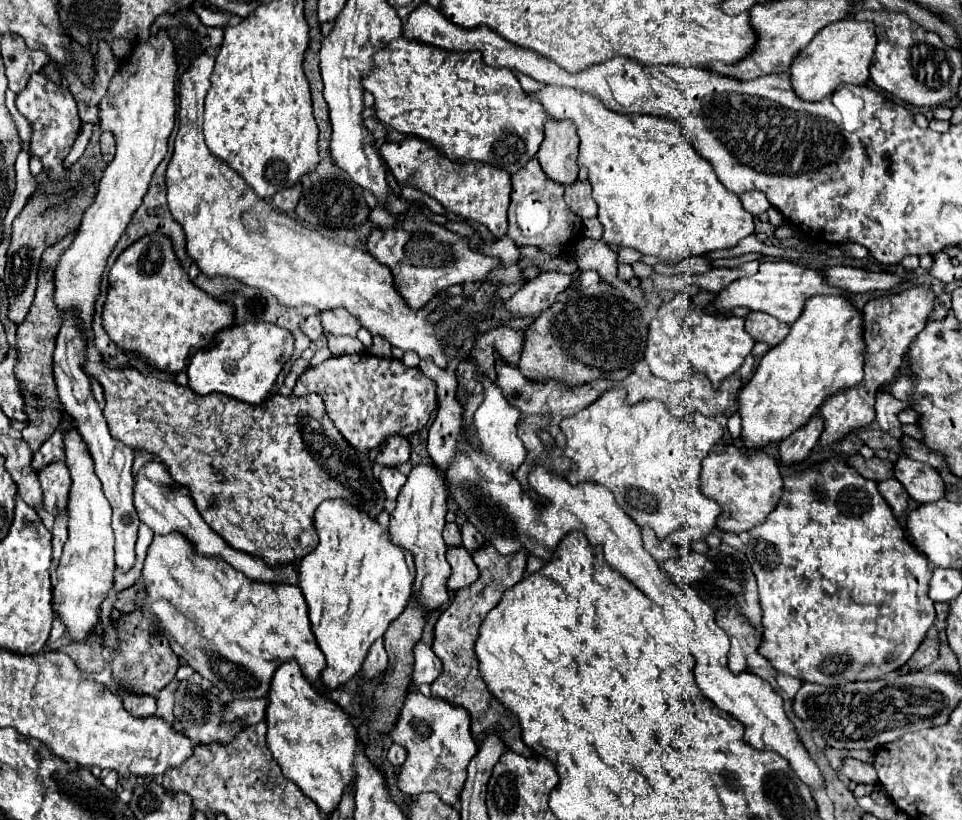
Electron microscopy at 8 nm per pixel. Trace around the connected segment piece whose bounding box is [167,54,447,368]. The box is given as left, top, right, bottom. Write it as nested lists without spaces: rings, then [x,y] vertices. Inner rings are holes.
[[[203,54],[191,62],[191,68],[181,76],[179,88],[179,132],[175,138],[175,152],[167,166],[167,202],[173,218],[183,226],[187,236],[187,252],[197,262],[199,270],[207,276],[231,276],[243,280],[243,284],[269,290],[277,300],[285,306],[313,306],[319,312],[331,308],[347,308],[363,328],[367,328],[373,336],[385,338],[391,346],[401,348],[403,352],[417,352],[419,358],[431,358],[437,366],[447,368],[447,354],[443,344],[437,340],[437,324],[429,322],[429,316],[437,312],[437,308],[419,308],[413,310],[407,306],[405,298],[397,292],[393,274],[387,266],[377,262],[369,252],[359,248],[351,248],[339,244],[335,240],[325,238],[317,230],[311,230],[297,222],[295,218],[275,210],[267,200],[255,196],[249,184],[239,178],[239,174],[231,172],[229,164],[217,160],[203,138],[203,100],[207,90],[211,88],[213,74],[213,58]],[[243,212],[251,212],[251,222],[243,218]]]

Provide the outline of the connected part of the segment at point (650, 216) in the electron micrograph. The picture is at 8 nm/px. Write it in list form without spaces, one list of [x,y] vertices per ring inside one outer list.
[[[545,84],[539,92],[527,94],[527,98],[539,102],[553,120],[571,120],[577,126],[577,134],[581,138],[577,164],[589,170],[593,198],[599,204],[605,244],[635,248],[643,254],[653,254],[659,260],[675,264],[689,256],[731,248],[755,232],[755,220],[743,210],[739,196],[719,184],[711,164],[691,148],[675,120],[649,114],[617,114],[605,108],[593,94],[549,84]]]

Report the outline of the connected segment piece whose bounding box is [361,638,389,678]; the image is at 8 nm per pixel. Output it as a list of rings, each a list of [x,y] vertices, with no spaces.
[[[379,638],[377,642],[373,642],[373,646],[371,646],[371,650],[369,650],[369,654],[367,654],[365,662],[363,662],[361,674],[363,674],[365,678],[377,676],[379,672],[383,672],[383,670],[387,668],[387,660],[389,660],[389,656],[387,656],[387,652],[385,652],[383,638]]]

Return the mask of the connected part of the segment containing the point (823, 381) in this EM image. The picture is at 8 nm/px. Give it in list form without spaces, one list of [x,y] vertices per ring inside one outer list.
[[[811,296],[799,320],[791,324],[787,338],[761,358],[753,378],[739,392],[743,446],[753,450],[783,440],[779,444],[783,464],[805,460],[823,432],[823,418],[815,414],[817,408],[827,396],[863,380],[865,350],[863,314],[855,308],[851,298]]]

